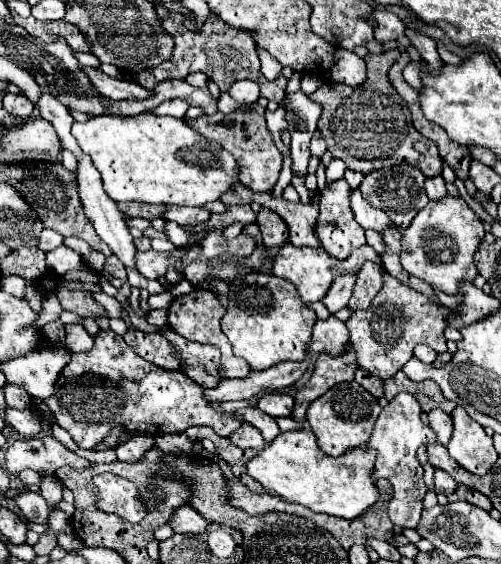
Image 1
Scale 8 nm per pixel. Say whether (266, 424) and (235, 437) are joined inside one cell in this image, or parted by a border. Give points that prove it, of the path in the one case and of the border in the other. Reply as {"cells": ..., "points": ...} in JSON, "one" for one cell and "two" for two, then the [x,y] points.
{"cells":"two","points":[[241,422],[247,422],[248,424],[254,426],[254,428],[257,428],[267,443]]}

